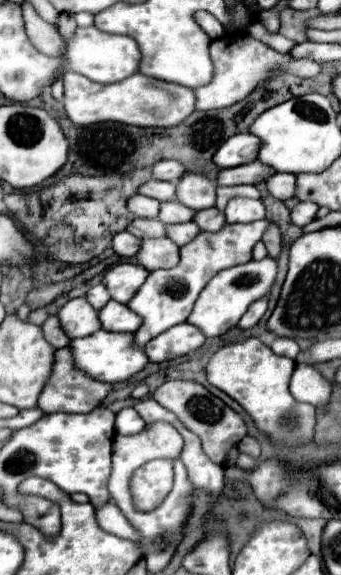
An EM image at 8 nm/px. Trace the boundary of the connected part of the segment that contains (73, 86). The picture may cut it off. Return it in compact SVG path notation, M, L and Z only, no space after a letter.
M64 72L64 98L68 118L78 126L88 126L94 122L120 122L142 128L168 128L186 120L194 112L196 96L192 88L160 82L156 78L136 72L134 76L116 84L98 84L80 76L78 72Z

